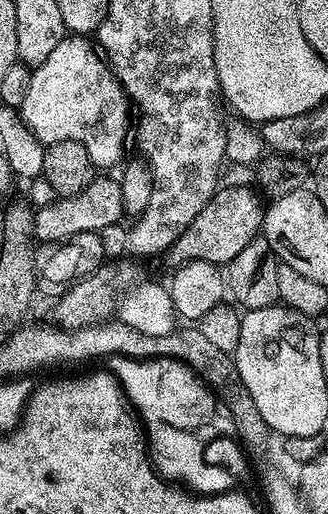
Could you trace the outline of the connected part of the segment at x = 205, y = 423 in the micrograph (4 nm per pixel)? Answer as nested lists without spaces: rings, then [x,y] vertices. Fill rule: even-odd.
[[[114,356],[109,362],[123,395],[144,427],[148,453],[163,479],[173,480],[199,496],[227,493],[232,485],[229,472],[204,460],[205,446],[218,435],[229,435],[232,430],[232,423],[220,409],[213,390],[176,358],[143,360]]]

